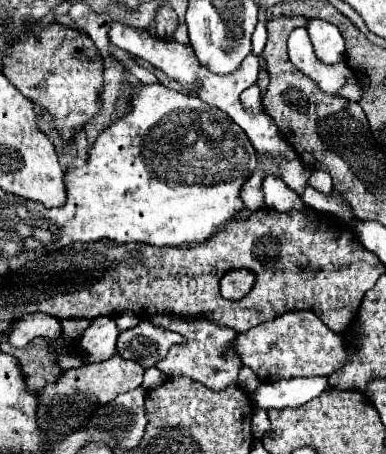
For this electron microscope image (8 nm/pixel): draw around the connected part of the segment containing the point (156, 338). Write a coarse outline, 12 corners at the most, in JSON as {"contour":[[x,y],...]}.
{"contour":[[150,320],[118,336],[122,358],[156,366],[186,336]]}

